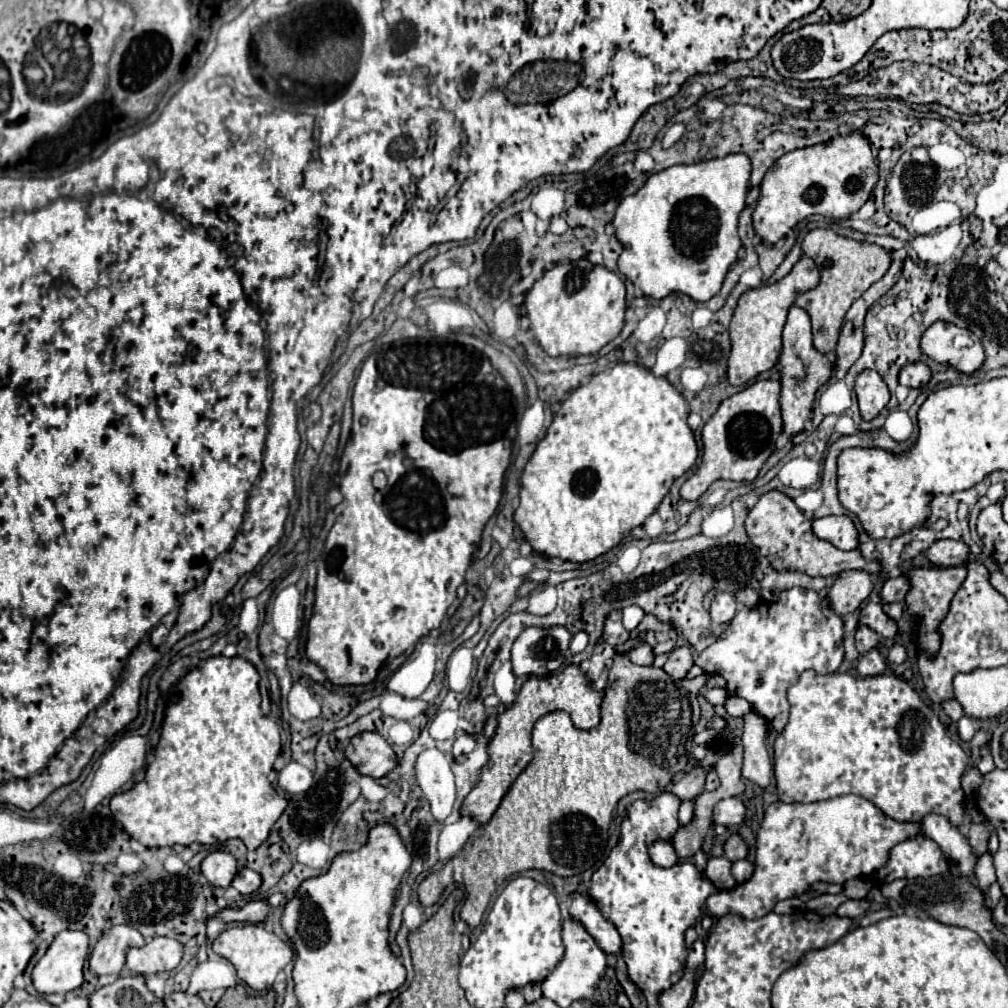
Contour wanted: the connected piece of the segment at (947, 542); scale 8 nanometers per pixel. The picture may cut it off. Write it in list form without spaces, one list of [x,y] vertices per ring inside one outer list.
[[[941,539],[935,541],[929,551],[927,559],[937,565],[937,567],[959,567],[965,565],[969,559],[969,547],[963,541],[953,541],[953,539]]]

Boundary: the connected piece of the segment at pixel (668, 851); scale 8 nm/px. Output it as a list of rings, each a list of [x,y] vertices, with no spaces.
[[[657,839],[651,845],[647,845],[647,851],[649,851],[649,857],[655,865],[659,865],[659,867],[675,865],[675,849],[673,849],[671,841]]]

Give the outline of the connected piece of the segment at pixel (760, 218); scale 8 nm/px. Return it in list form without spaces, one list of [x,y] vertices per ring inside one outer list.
[[[859,131],[835,137],[827,143],[791,151],[777,159],[761,183],[761,197],[753,211],[753,227],[767,243],[777,243],[805,217],[819,213],[831,219],[847,219],[869,199],[879,179],[877,163],[865,135]]]

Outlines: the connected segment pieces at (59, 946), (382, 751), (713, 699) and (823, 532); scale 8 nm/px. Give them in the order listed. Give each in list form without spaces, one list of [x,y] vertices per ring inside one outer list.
[[[63,931],[59,933],[53,943],[49,945],[47,953],[43,959],[35,965],[33,969],[33,985],[39,993],[49,995],[49,993],[59,993],[65,995],[73,989],[79,989],[83,983],[83,963],[89,955],[89,937],[83,931]]]
[[[379,733],[355,735],[345,749],[345,757],[357,767],[360,774],[375,779],[386,777],[397,761],[395,751]]]
[[[711,688],[704,694],[704,697],[710,704],[714,706],[723,705],[728,698],[728,693],[726,689]]]
[[[821,517],[813,521],[813,533],[819,539],[829,541],[837,549],[851,551],[859,547],[859,533],[849,517]]]

